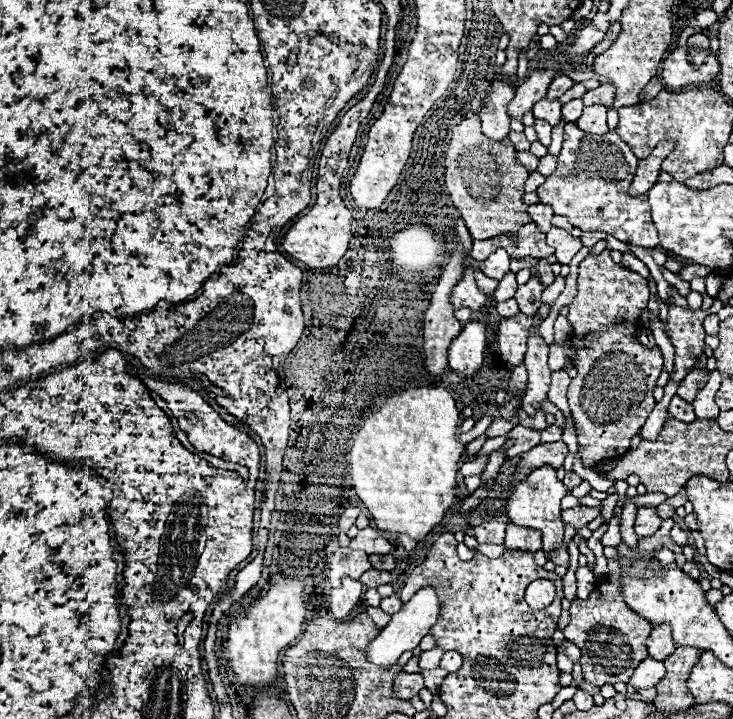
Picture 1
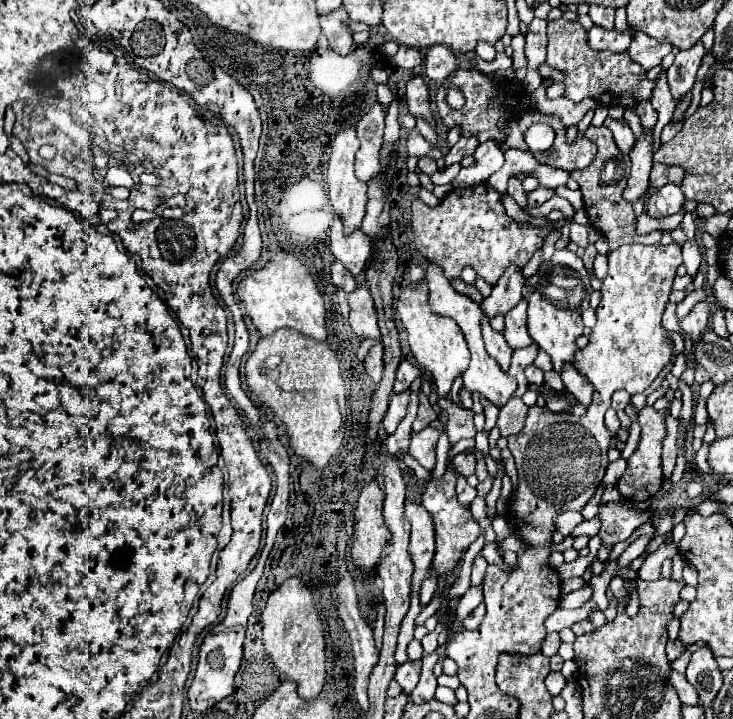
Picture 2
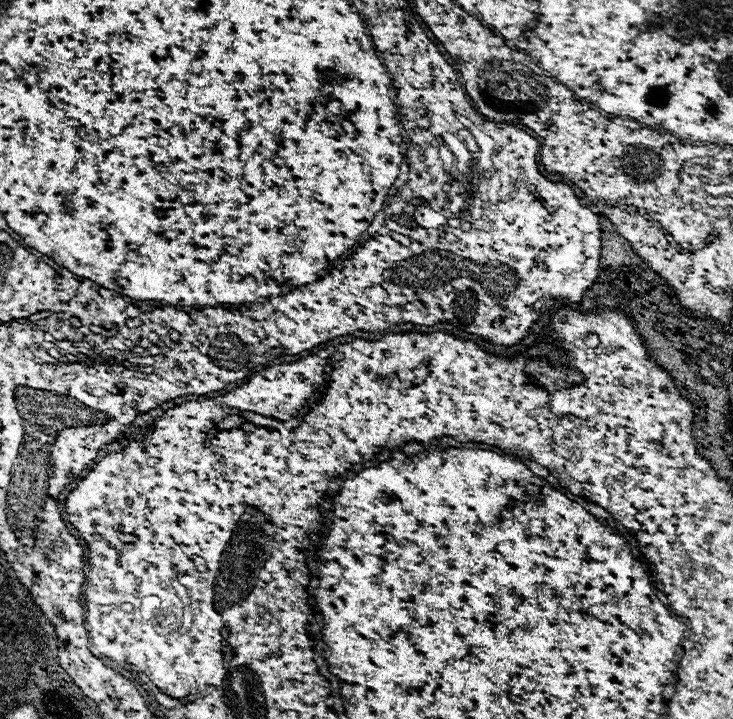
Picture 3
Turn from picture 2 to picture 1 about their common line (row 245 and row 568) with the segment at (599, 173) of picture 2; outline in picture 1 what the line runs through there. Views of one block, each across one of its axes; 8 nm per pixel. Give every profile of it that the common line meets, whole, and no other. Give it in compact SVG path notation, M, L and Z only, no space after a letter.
M610 560L608 568L610 568L608 576L596 582L596 588L590 592L586 600L580 598L572 600L570 624L564 628L564 638L580 646L582 650L580 664L582 664L584 680L596 686L628 682L638 662L642 662L642 658L648 656L646 640L654 628L646 618L642 618L640 614L636 614L626 606L622 594L622 582L620 582L622 566Z

